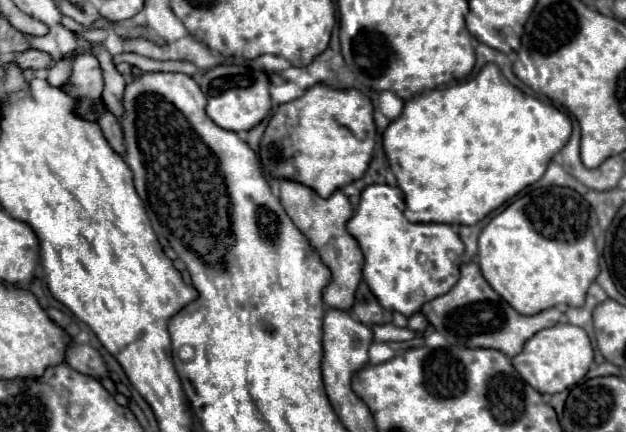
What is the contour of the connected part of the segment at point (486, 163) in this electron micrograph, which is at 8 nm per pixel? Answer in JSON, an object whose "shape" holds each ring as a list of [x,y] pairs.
{"shape":[[[486,64],[474,78],[426,90],[410,98],[400,118],[390,122],[384,132],[384,152],[390,168],[404,192],[404,216],[410,222],[442,222],[442,224],[476,224],[526,186],[538,182],[548,162],[560,152],[572,134],[570,118],[544,104],[534,96],[526,96],[512,86],[496,64]]]}

